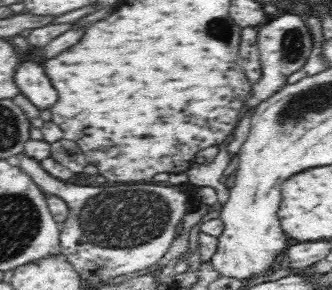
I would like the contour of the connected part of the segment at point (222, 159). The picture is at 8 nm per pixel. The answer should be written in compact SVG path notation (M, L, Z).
M220 148L218 155L211 164L193 163L186 172L190 184L194 184L197 188L212 187L216 191L218 201L221 204L226 203L229 198L229 185L220 183L222 172L226 170L229 163L228 155L227 149L222 150Z

